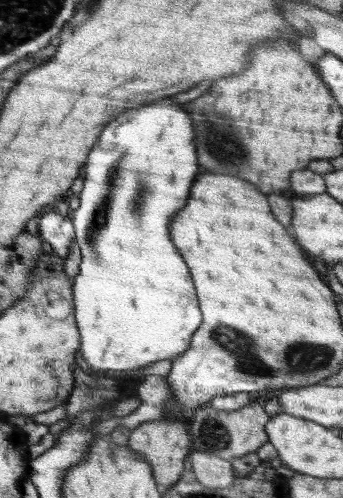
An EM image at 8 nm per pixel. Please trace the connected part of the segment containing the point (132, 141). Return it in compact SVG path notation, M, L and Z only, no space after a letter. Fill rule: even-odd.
M157 99L145 107L139 109L131 109L123 115L119 115L113 123L109 123L97 145L91 149L89 157L87 157L87 165L85 165L85 185L81 191L81 205L77 207L71 221L74 227L74 237L81 250L81 264L79 272L75 276L72 283L72 298L74 303L74 316L80 335L79 351L82 355L82 365L87 369L88 373L93 376L120 375L131 369L147 368L152 363L170 360L175 361L183 356L183 353L189 350L191 337L197 328L201 325L202 315L199 311L197 294L195 286L191 281L191 275L184 259L181 257L179 250L173 245L169 237L168 227L171 223L175 211L179 211L189 197L189 189L197 177L197 155L195 155L195 131L193 124L185 107L175 101L169 99Z

